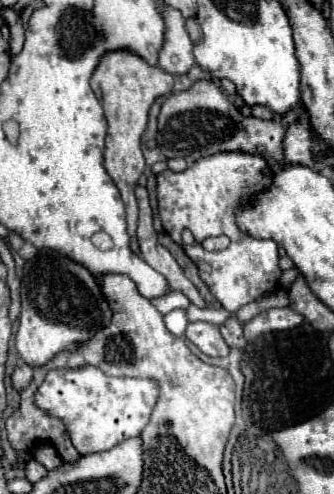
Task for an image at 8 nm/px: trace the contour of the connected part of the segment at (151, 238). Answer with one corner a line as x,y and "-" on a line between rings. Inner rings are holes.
142,186
136,188
136,200
138,200
138,208
140,208
136,236
138,236
138,252
140,252
142,260
148,262
154,270
158,270
162,276
166,276
170,290
178,290
178,292
186,294
190,298
190,302
196,304
198,308
206,308
206,302
198,294
196,286
184,276
182,268
172,258
172,254
158,242
156,232
152,228
152,208
148,204
146,188
142,188

